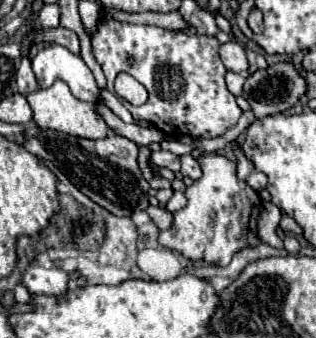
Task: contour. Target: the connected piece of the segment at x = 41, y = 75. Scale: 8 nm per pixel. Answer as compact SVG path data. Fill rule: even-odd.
M65 46L41 48L33 58L33 70L41 88L49 88L55 80L63 80L71 94L83 102L97 102L99 86L93 72L79 54L73 54Z

